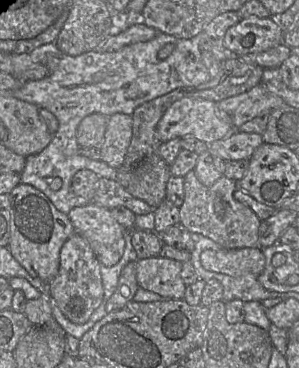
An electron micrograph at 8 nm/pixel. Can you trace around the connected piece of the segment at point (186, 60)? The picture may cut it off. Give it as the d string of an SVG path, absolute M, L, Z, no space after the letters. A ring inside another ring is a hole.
M203 31L189 39L158 32L146 42L127 45L112 52L94 50L78 56L64 54L55 43L49 43L36 48L29 55L34 62L46 66L48 74L40 80L22 81L10 94L51 111L58 119L58 129L43 151L26 157L24 169L19 174L20 182L43 192L56 209L66 215L73 208L92 201L79 197L72 191L72 178L77 171L88 169L100 178L117 180L117 169L101 160L91 160L79 154L76 132L84 117L93 113L105 116L124 113L132 116L134 110L147 101L179 87L198 86L214 79L222 67L222 62L211 53L211 40ZM167 44L172 44L174 49L167 58L161 60L158 52ZM46 177L61 178L61 188L52 190Z

